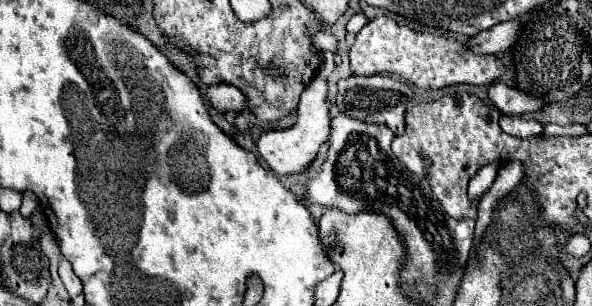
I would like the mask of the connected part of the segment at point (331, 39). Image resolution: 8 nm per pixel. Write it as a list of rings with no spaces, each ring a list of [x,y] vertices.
[[[317,33],[315,37],[313,37],[313,45],[315,47],[319,47],[323,53],[325,51],[331,51],[331,53],[335,53],[337,49],[339,49],[339,41],[337,41],[337,37],[333,35],[333,33]]]

